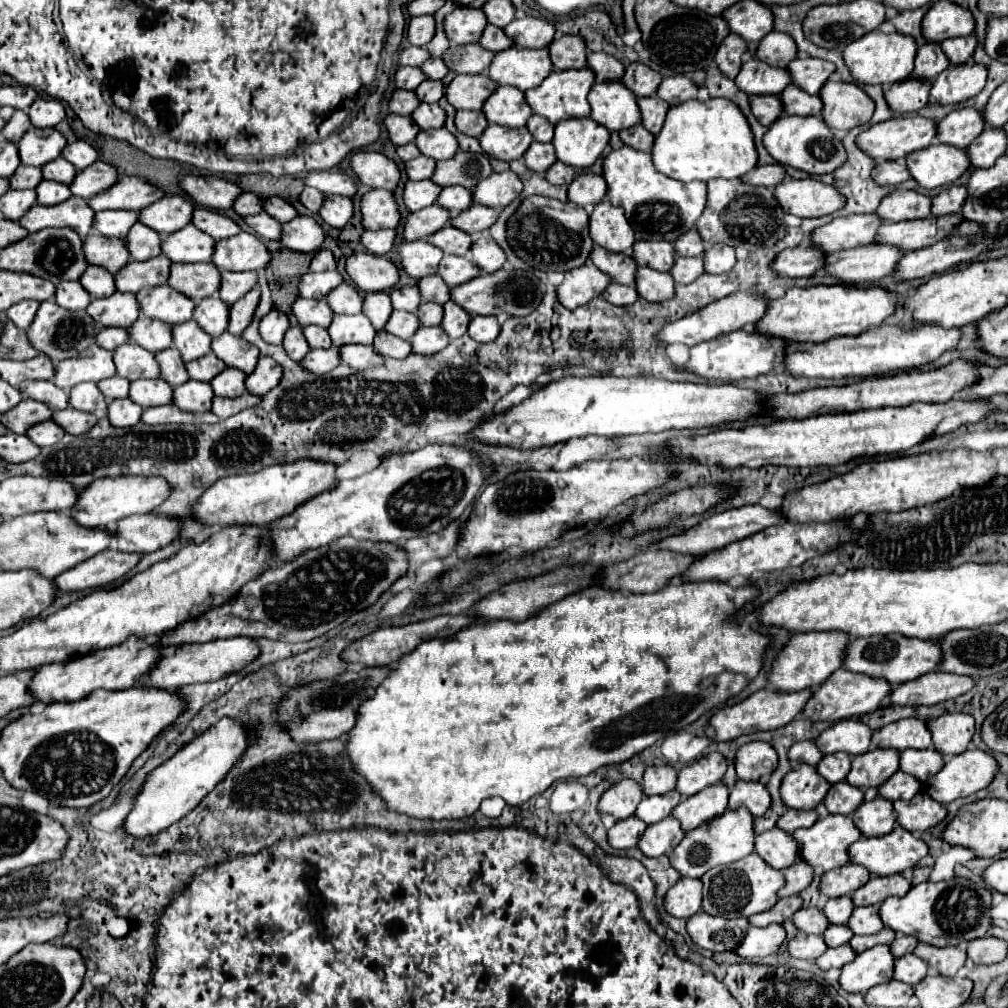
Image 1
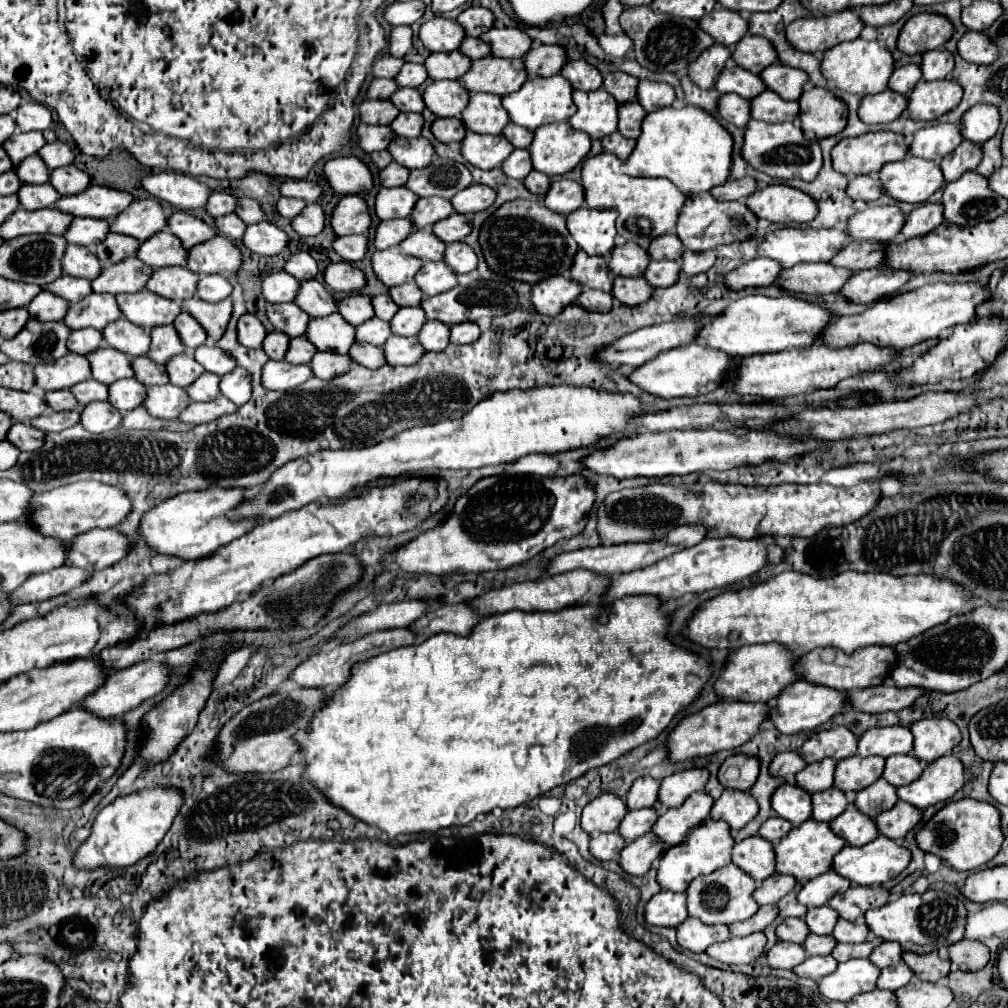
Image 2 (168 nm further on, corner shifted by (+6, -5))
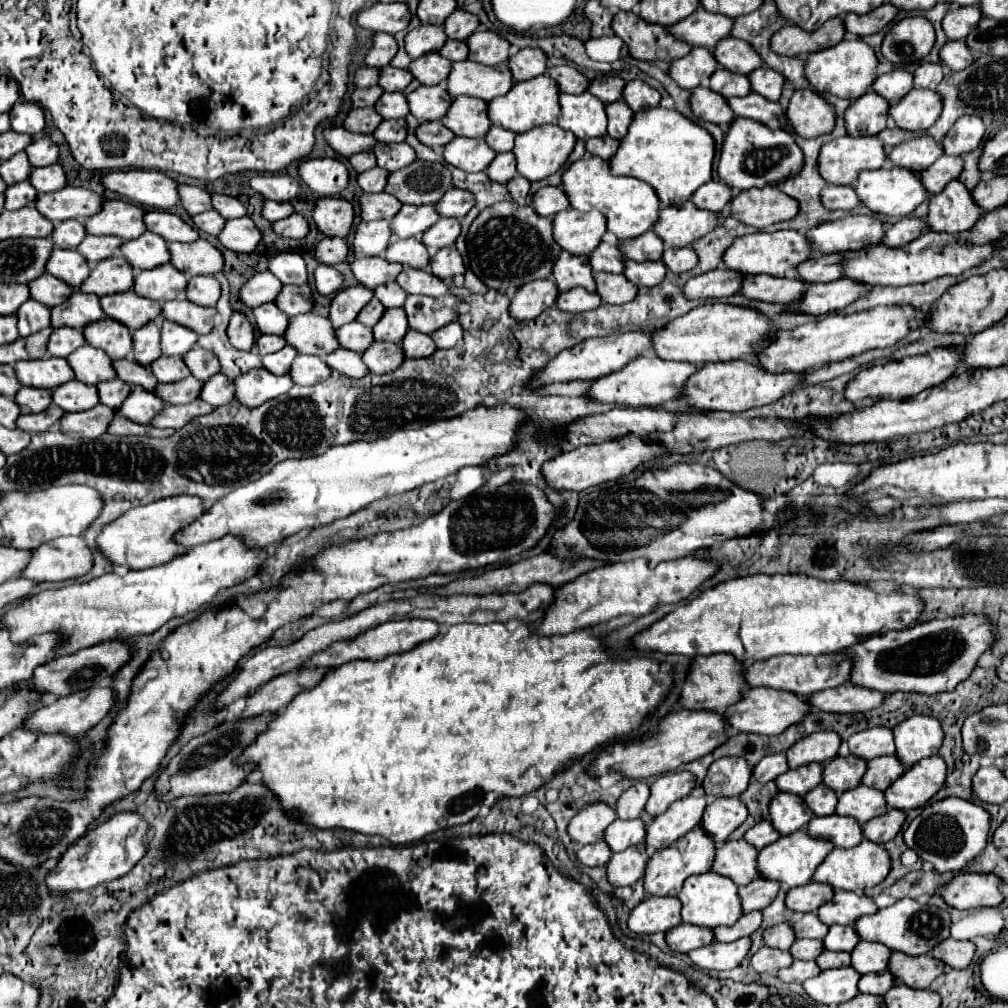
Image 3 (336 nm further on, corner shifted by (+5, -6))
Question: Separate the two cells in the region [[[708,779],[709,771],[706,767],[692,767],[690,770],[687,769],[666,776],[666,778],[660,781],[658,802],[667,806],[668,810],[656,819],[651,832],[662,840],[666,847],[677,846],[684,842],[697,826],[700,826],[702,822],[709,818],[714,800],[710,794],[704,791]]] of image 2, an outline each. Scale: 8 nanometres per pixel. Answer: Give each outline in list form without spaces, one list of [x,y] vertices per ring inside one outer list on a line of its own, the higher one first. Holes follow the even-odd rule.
[[[692,767],[681,772],[666,776],[660,781],[658,802],[668,808],[677,808],[683,804],[690,794],[704,791],[709,779],[706,767]]]
[[[705,791],[690,794],[681,806],[668,808],[660,815],[651,832],[662,840],[666,847],[677,846],[706,821],[710,815],[710,809],[714,800]]]

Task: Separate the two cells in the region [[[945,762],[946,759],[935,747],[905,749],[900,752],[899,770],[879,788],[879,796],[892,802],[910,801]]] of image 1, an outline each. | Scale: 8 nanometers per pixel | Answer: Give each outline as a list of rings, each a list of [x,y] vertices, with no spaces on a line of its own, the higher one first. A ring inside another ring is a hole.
[[[905,749],[900,752],[899,770],[910,773],[910,776],[918,778],[918,781],[926,784],[930,776],[934,776],[941,770],[946,759],[935,749]]]
[[[898,770],[879,788],[879,796],[892,802],[910,801],[923,787],[924,784],[919,782],[918,778],[910,776],[910,773]]]

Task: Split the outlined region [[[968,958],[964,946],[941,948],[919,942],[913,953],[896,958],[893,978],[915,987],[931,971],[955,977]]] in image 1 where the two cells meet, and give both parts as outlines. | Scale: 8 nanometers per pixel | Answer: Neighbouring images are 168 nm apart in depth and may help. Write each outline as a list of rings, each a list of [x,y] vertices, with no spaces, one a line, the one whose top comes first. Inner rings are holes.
[[[919,942],[913,953],[929,965],[930,971],[944,977],[955,977],[959,969],[964,967],[964,963],[969,958],[964,946],[941,948],[921,942]]]
[[[910,953],[896,958],[893,978],[915,987],[930,973],[929,965],[914,953]]]

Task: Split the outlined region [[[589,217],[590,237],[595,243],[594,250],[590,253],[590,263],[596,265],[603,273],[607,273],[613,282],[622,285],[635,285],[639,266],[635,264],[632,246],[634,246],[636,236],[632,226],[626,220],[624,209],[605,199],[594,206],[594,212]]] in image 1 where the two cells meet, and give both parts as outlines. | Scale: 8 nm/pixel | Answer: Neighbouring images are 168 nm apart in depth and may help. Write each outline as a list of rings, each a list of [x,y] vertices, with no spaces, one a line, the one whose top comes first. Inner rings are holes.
[[[602,200],[594,206],[594,212],[589,215],[590,217],[590,237],[596,245],[608,249],[614,253],[632,253],[632,246],[636,241],[635,232],[632,226],[626,220],[625,212],[622,207],[611,204],[610,200]]]
[[[594,244],[594,250],[590,253],[590,263],[596,265],[603,273],[607,273],[613,282],[635,285],[639,266],[635,264],[632,253],[614,253]]]

